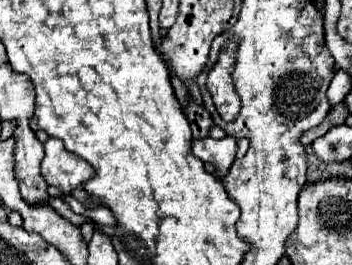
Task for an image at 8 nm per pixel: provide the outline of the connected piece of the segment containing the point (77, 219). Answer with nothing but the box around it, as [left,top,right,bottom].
[48,197,88,227]

